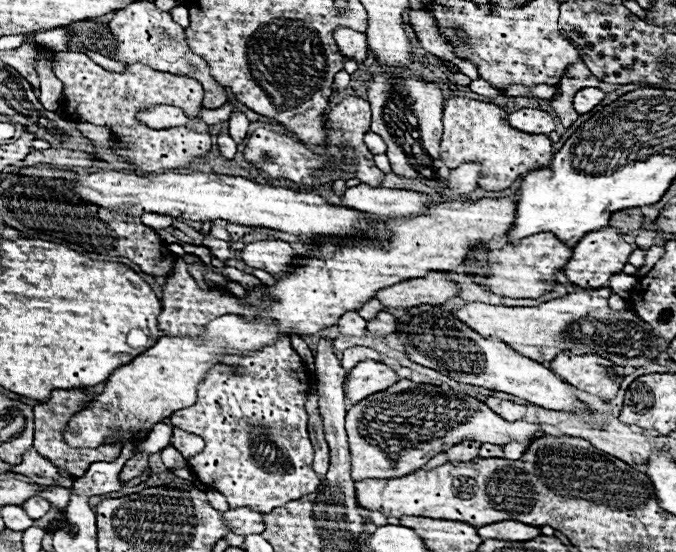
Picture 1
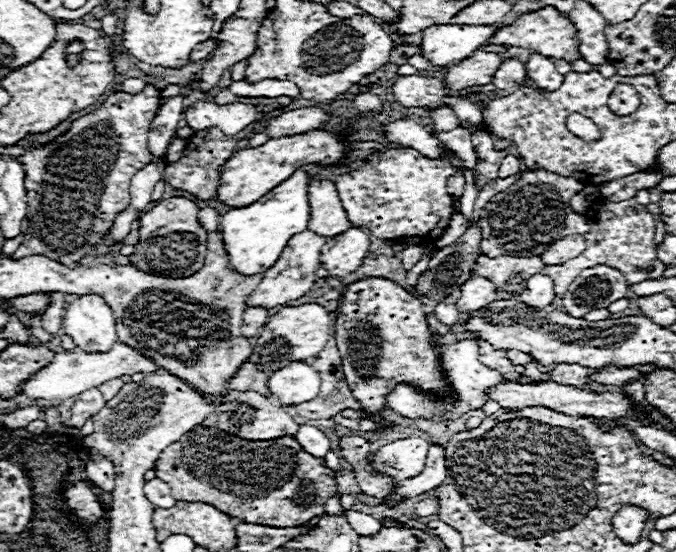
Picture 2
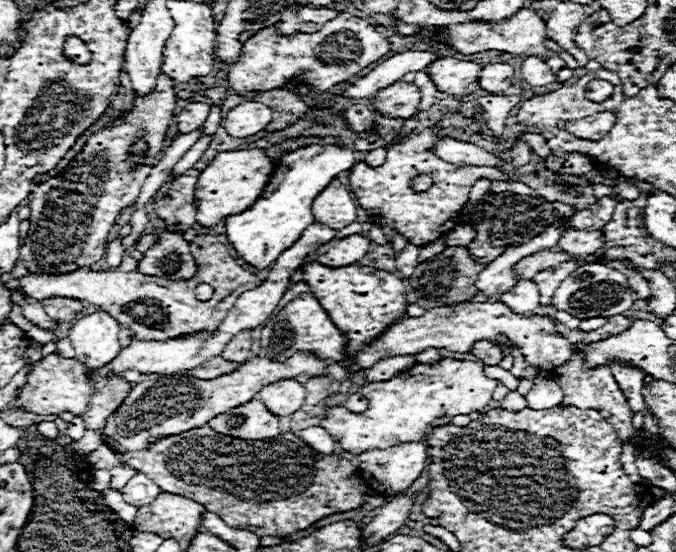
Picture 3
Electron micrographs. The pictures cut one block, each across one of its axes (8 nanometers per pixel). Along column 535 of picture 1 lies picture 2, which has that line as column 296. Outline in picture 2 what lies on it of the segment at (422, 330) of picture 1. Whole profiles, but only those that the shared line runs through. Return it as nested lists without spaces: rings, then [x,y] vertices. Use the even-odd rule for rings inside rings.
[[[298,360],[270,376],[268,388],[280,404],[302,404],[318,396],[320,372],[304,360]]]

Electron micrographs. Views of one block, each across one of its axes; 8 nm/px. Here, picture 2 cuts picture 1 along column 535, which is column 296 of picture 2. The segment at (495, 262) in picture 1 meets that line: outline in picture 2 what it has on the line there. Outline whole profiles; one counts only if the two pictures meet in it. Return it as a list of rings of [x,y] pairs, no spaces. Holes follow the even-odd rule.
[[[310,230],[300,232],[296,236],[292,236],[292,240],[288,240],[280,260],[268,268],[268,272],[264,272],[264,278],[260,282],[260,286],[254,290],[254,294],[248,300],[248,306],[264,306],[264,308],[274,308],[278,304],[286,304],[290,300],[296,300],[300,296],[304,296],[316,282],[316,270],[320,268],[320,250],[324,246],[326,238],[318,236]]]

